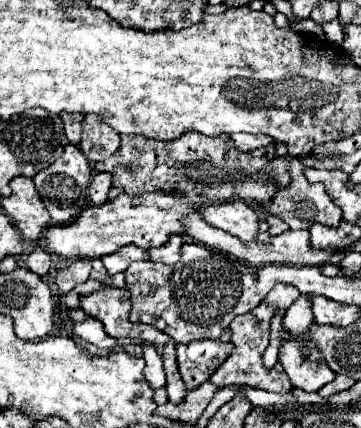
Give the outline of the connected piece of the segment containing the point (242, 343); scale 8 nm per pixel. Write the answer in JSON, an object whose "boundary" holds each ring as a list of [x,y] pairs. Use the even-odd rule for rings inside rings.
{"boundary":[[[276,285],[258,307],[254,307],[246,315],[238,315],[238,319],[234,319],[230,323],[234,351],[230,353],[230,359],[226,359],[226,363],[222,363],[222,367],[218,367],[218,371],[214,371],[214,375],[210,377],[210,381],[216,387],[246,385],[246,387],[266,389],[266,391],[274,391],[274,393],[286,393],[286,391],[290,391],[290,381],[286,379],[284,373],[276,373],[274,369],[266,369],[262,365],[262,353],[268,347],[268,343],[270,343],[270,321],[272,321],[272,317],[276,315],[276,311],[288,309],[290,303],[294,303],[298,299],[298,295],[300,293],[298,293],[296,287]]]}

